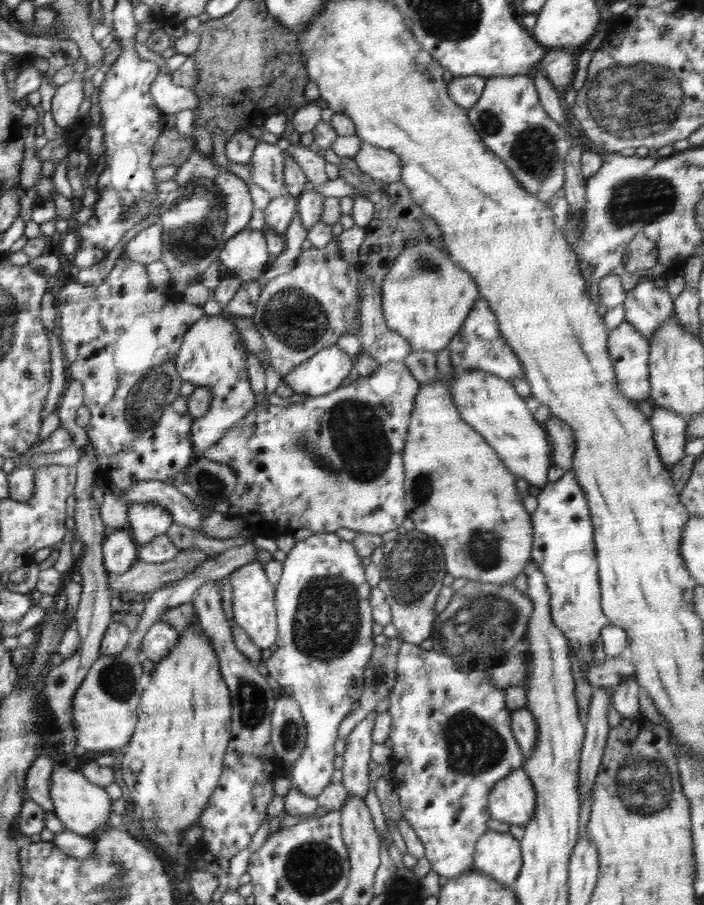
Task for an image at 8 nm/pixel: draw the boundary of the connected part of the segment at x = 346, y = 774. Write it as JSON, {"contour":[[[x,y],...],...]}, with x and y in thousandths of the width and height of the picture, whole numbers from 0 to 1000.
{"contour":[[[528,786],[504,802],[490,818],[489,842],[484,850],[487,853],[486,865],[496,877],[503,877],[509,882],[518,882],[523,873],[528,870],[523,856],[528,848],[523,844],[527,840],[526,831],[530,823],[527,811],[534,791],[534,786]]]}

